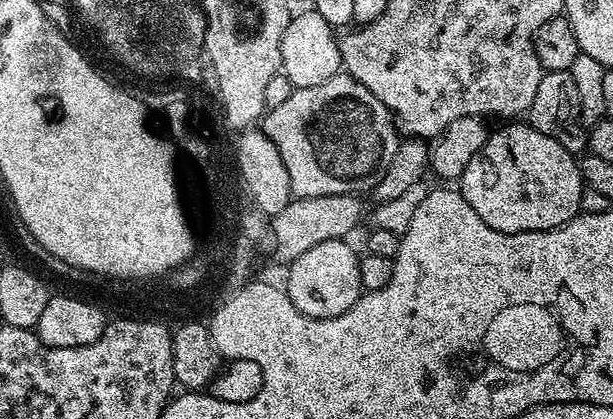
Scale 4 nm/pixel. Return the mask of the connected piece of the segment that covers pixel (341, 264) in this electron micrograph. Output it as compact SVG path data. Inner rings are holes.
M345 239L320 242L311 249L305 250L288 264L290 273L286 276L284 290L291 302L306 316L313 320L336 318L349 310L364 289L360 282L359 253L354 253L352 245Z

